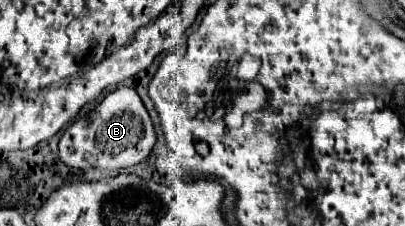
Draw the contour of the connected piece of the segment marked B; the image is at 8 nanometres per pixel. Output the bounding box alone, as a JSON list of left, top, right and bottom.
[59,87,157,169]

